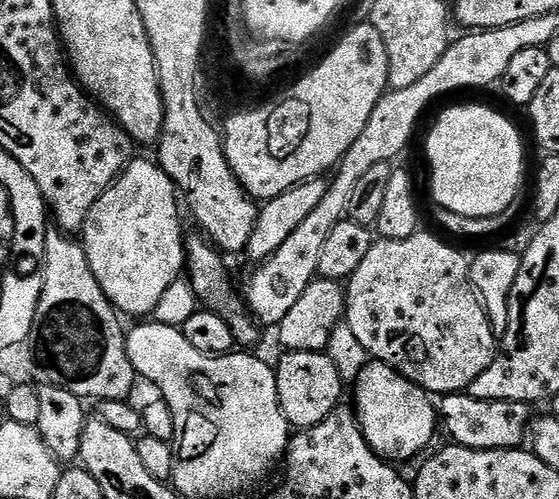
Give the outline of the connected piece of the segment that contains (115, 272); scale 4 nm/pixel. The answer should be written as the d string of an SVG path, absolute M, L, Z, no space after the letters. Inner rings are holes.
M133 159L115 184L104 191L98 202L94 202L82 229L86 258L90 262L90 270L94 270L94 278L98 278L98 286L102 286L108 301L125 317L144 318L147 312L148 315L155 313L170 282L181 279L186 268L186 231L180 225L180 212L182 204L176 183L160 169L155 159Z

